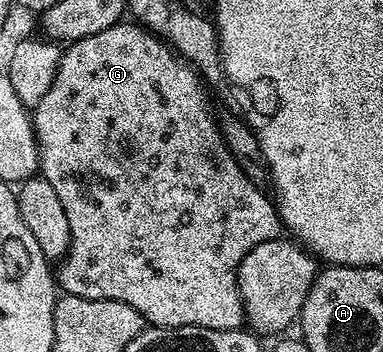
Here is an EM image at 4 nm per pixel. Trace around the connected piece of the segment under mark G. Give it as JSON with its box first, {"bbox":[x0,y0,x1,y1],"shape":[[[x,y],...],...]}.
{"bbox":[33,22,281,330],"shape":[[[120,22],[101,30],[101,34],[89,34],[89,38],[70,41],[62,49],[57,74],[49,94],[33,109],[35,143],[39,145],[39,169],[43,179],[53,186],[61,206],[65,206],[65,218],[69,218],[71,245],[66,256],[57,264],[57,284],[68,296],[97,298],[125,302],[133,306],[148,325],[157,328],[201,326],[209,330],[233,330],[243,328],[243,299],[237,286],[237,274],[241,258],[261,242],[278,240],[281,221],[270,195],[263,196],[264,189],[254,184],[241,170],[239,160],[229,150],[219,133],[216,113],[211,113],[211,100],[207,97],[205,80],[186,60],[172,48],[168,41],[160,39],[138,22]]]}

